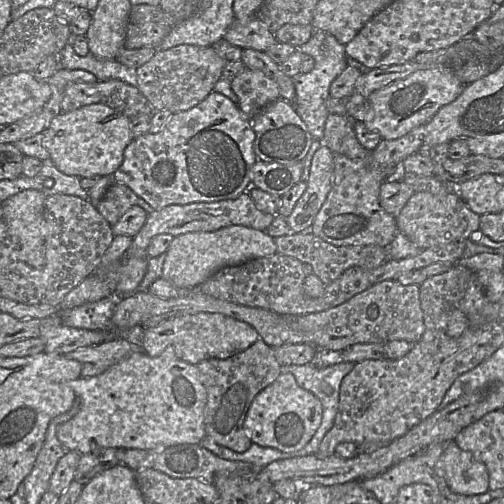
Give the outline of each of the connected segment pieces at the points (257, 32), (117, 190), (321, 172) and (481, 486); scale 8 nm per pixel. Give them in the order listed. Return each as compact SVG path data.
M256 18L248 24L235 21L223 38L241 49L250 48L260 52L265 52L277 42L275 34Z
M114 182L98 203L97 211L112 226L134 205L138 204L140 197L128 186Z
M321 144L310 164L304 193L296 202L291 214L285 218L292 233L309 231L332 188L334 158L330 149Z
M454 441L445 444L437 461L437 470L456 494L473 496L489 490L485 464L476 460L470 452L460 449Z

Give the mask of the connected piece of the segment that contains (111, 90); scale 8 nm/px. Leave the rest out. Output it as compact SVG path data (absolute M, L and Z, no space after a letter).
M117 79L68 84L61 110L69 112L95 103L105 104L130 119L155 111L137 87Z

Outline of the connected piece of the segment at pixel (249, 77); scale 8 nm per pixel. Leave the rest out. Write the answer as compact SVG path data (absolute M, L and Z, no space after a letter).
M245 68L231 80L231 89L238 97L237 107L248 118L280 99L277 83L260 70Z

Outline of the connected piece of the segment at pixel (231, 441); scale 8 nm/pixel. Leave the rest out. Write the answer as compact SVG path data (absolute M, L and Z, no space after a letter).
M258 338L250 347L229 358L206 359L196 366L207 393L204 409L206 436L220 447L237 453L247 451L252 442L243 430L243 423L250 405L256 395L274 382L283 370L276 360L273 348Z

